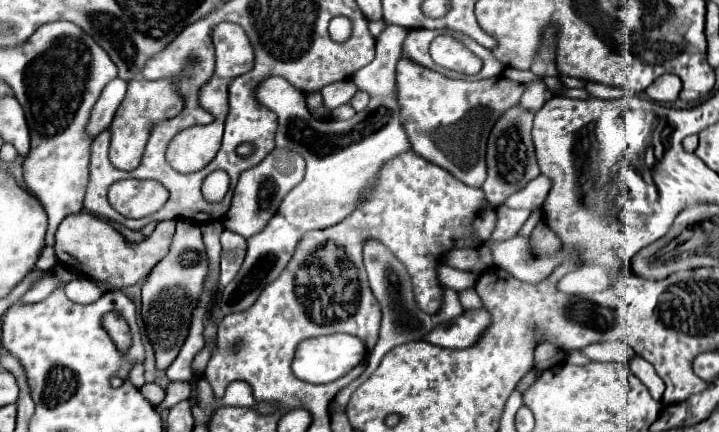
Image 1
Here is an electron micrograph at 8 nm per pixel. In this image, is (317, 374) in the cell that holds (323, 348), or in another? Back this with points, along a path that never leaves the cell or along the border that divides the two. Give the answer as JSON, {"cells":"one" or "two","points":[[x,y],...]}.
{"cells":"one","points":[[313,360]]}

